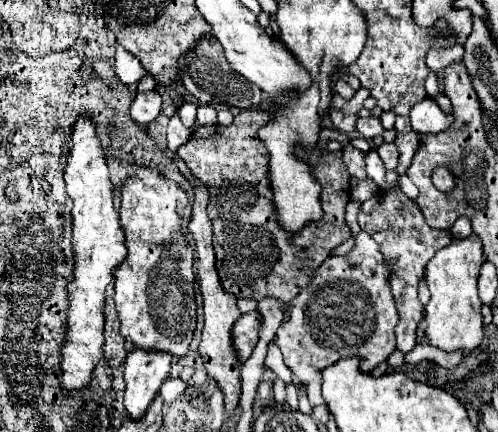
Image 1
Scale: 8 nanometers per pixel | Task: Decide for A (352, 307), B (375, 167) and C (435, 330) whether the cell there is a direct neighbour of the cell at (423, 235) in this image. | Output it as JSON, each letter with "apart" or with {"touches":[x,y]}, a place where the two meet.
{"A":{"touches":[388,282]},"B":{"touches":[384,190]},"C":{"touches":[434,255]}}

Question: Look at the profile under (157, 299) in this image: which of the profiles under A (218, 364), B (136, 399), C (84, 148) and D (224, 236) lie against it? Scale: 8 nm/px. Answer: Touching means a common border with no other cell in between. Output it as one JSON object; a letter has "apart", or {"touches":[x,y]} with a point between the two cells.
{"A":{"touches":[193,250]},"B":{"touches":[154,351]},"C":{"touches":[125,247]},"D":"apart"}

